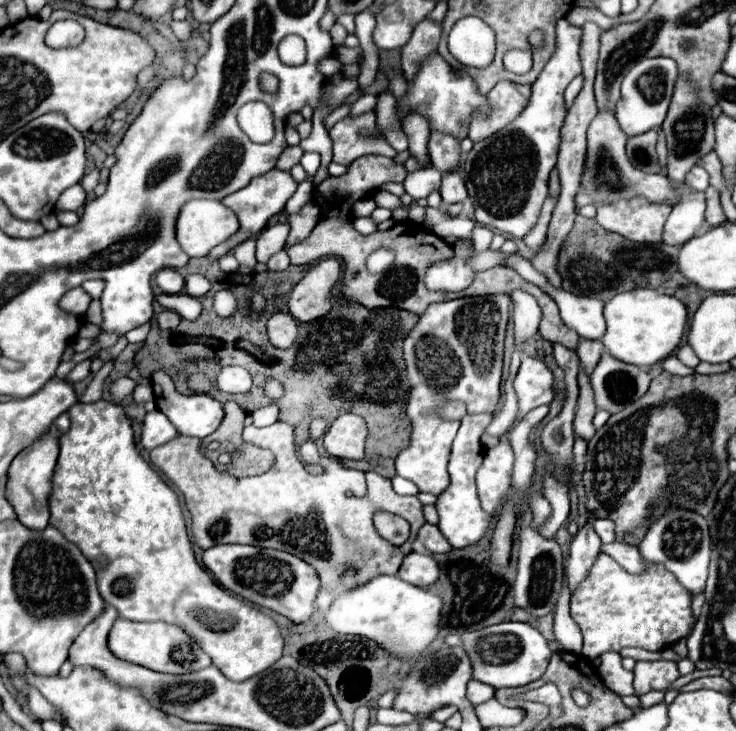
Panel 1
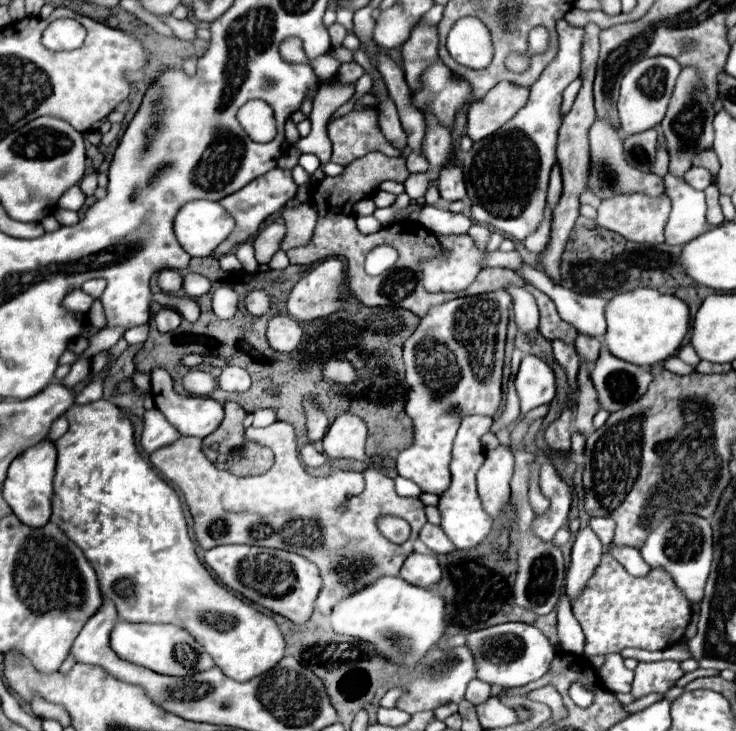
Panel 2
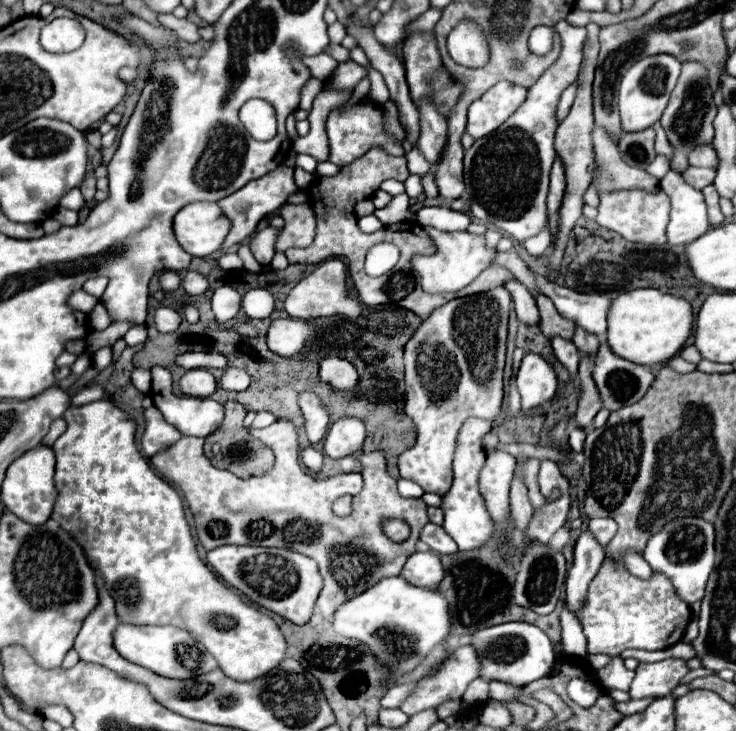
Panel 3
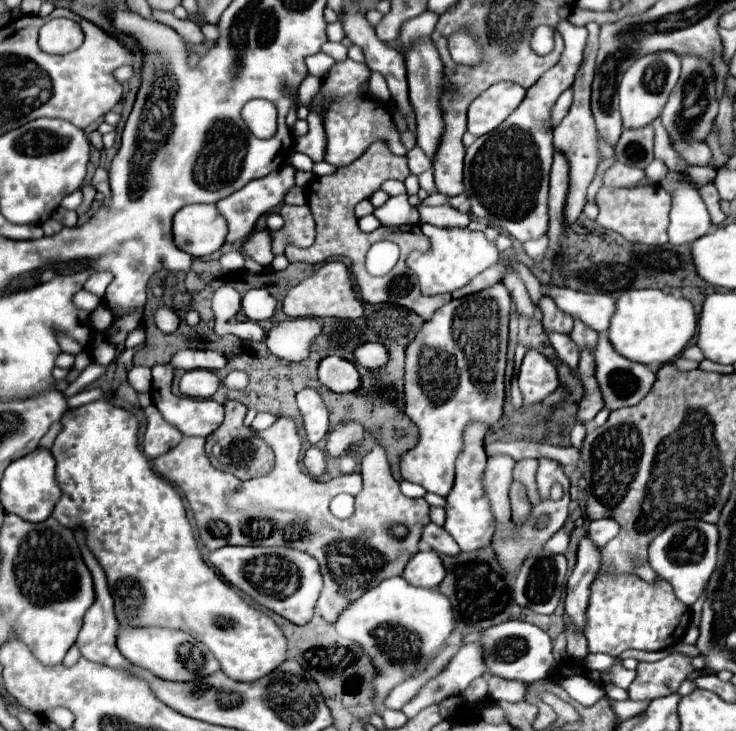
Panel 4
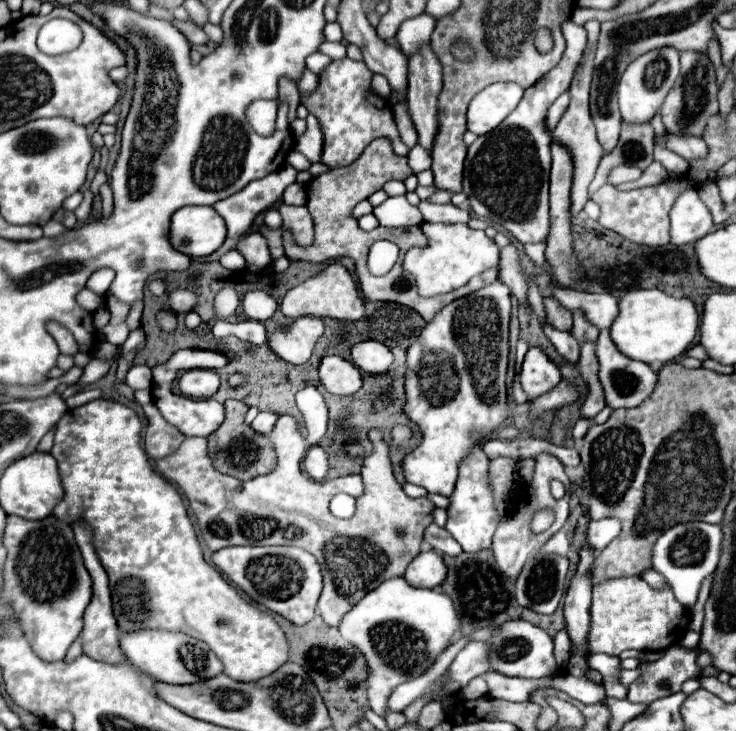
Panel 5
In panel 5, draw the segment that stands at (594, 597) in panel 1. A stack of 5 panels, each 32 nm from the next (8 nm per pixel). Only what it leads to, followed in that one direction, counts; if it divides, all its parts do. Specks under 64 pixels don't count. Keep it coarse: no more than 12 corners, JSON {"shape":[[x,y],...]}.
{"shape":[[640,576],[596,584],[590,652],[680,644],[688,610]]}

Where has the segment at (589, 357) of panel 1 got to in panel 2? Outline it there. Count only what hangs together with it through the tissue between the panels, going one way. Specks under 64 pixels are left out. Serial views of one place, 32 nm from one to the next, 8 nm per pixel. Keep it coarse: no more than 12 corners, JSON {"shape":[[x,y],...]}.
{"shape":[[576,338],[580,360],[594,364],[600,356],[602,342],[598,338]]}

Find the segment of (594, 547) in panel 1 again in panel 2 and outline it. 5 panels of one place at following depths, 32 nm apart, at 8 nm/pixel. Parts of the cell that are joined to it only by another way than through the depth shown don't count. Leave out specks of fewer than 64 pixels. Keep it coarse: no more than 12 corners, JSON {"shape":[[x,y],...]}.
{"shape":[[592,528],[578,530],[566,568],[574,600],[592,576],[604,546]]}

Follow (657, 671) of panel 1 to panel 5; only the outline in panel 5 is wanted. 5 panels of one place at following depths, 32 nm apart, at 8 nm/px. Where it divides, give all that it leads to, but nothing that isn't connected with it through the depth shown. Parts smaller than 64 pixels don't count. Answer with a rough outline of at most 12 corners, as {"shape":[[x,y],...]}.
{"shape":[[678,644],[658,662],[640,662],[628,700],[680,692],[700,676],[696,654]]}

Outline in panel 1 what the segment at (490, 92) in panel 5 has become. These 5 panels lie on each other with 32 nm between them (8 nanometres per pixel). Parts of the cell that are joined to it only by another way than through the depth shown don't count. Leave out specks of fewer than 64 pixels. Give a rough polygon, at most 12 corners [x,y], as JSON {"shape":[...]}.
{"shape":[[500,80],[488,92],[492,116],[472,120],[468,138],[480,142],[526,108],[532,88]]}

